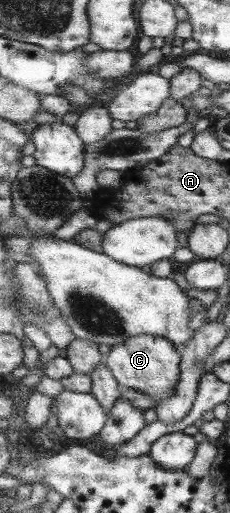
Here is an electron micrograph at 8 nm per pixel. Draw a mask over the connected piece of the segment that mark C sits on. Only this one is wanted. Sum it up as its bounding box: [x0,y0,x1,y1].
[106,334,182,404]

